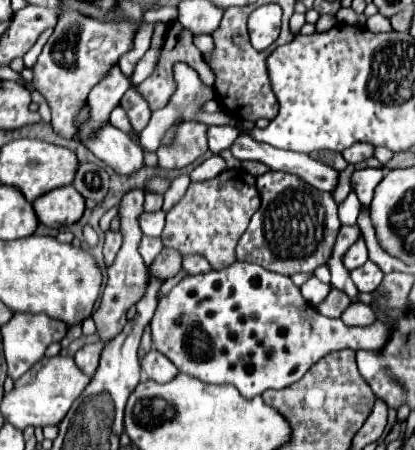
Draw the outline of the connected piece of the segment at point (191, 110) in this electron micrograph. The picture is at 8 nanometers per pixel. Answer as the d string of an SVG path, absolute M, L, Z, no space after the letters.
M183 62L173 64L173 78L175 78L175 86L177 86L177 88L175 88L173 96L169 98L167 106L155 110L153 116L151 116L151 120L149 120L149 124L147 124L145 130L139 134L141 146L143 146L145 150L153 150L153 152L155 152L155 150L161 146L161 140L163 140L165 132L169 132L169 130L175 126L175 122L181 122L181 120L185 120L185 122L187 122L187 120L203 122L203 106L205 106L209 100L215 100L213 86L203 84L203 82L199 80L199 76L197 76L197 72L195 72L191 66L187 66L187 64L183 64Z

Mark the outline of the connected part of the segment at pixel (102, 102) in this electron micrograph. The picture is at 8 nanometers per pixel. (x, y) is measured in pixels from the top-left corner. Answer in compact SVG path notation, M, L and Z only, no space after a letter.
M113 68L113 72L109 72L109 76L105 76L105 80L101 80L101 84L93 88L93 92L89 94L89 122L81 128L83 136L91 136L93 130L109 122L111 110L119 104L127 88L129 80L123 76L119 68Z

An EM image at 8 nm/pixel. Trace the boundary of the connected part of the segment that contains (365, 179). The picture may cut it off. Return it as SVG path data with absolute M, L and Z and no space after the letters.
M363 168L363 170L355 170L351 174L351 188L355 190L355 194L363 206L371 204L373 190L383 180L383 176L385 176L385 172L381 168Z

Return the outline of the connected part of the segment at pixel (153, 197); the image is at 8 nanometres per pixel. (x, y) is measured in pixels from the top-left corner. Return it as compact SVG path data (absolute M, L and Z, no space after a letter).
M152 192L145 193L144 210L146 212L149 212L149 213L157 212L157 210L162 209L162 206L163 206L162 195L155 194Z

